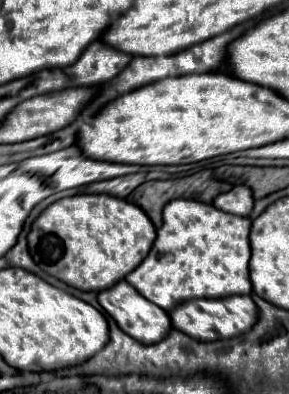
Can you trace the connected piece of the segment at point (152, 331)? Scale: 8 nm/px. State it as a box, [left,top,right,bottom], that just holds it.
[97,281,171,343]

